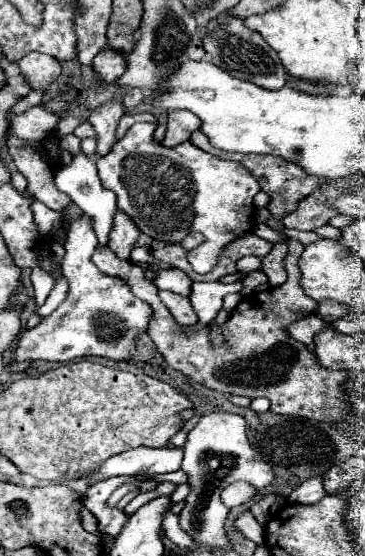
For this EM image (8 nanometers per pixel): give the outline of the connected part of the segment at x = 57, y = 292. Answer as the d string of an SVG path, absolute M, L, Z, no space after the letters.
M59 273L59 275L57 275L57 285L55 285L55 289L49 293L49 297L47 297L45 303L43 303L43 307L39 307L35 313L37 313L41 319L49 317L49 315L55 311L55 307L57 307L65 297L67 297L67 283L65 283L63 275Z

